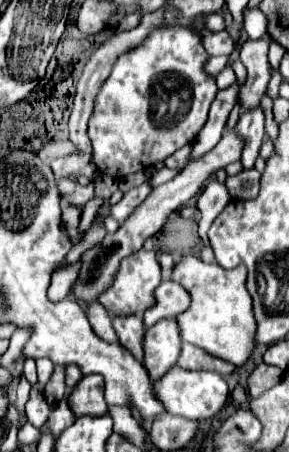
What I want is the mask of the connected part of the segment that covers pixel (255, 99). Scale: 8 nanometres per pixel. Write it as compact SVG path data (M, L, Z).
M268 33L258 40L246 39L240 47L240 59L248 69L246 83L238 91L238 101L242 109L254 109L260 105L266 85L270 81L269 45L272 41Z

